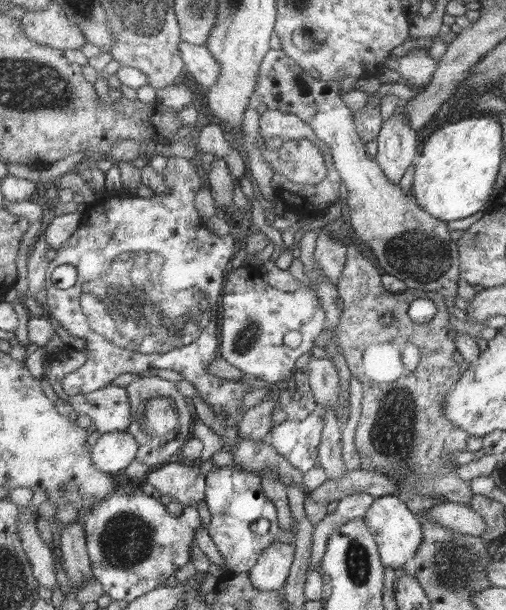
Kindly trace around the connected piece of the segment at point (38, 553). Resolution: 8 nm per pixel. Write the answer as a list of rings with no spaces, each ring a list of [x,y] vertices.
[[[40,489],[33,492],[32,503],[28,509],[22,511],[21,524],[17,525],[17,530],[21,531],[21,537],[24,539],[24,549],[33,565],[34,577],[44,588],[52,590],[58,585],[54,567],[55,556],[51,545],[42,540],[36,528],[38,505],[46,500],[49,500],[46,491]]]

